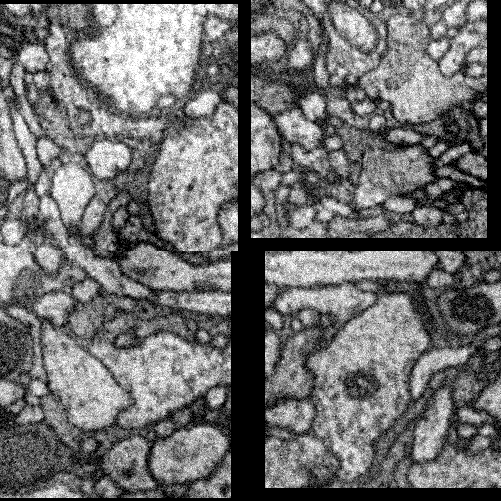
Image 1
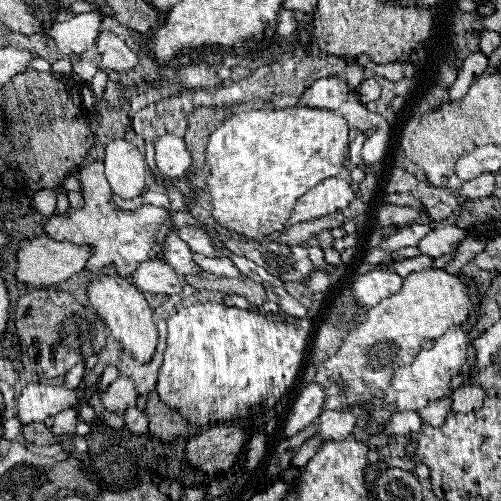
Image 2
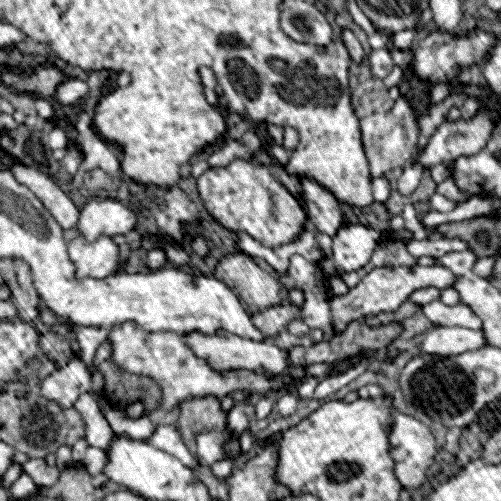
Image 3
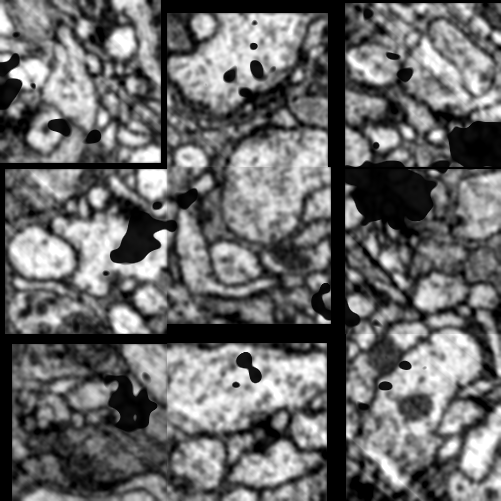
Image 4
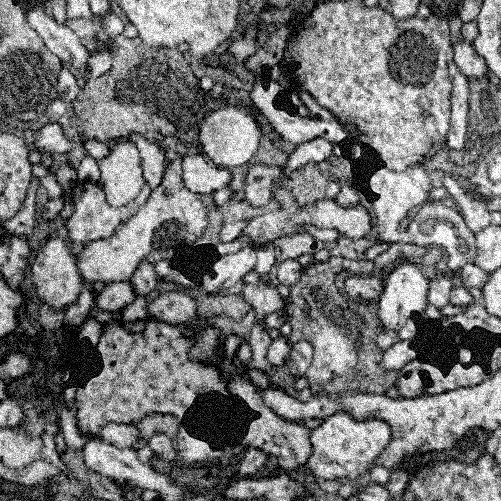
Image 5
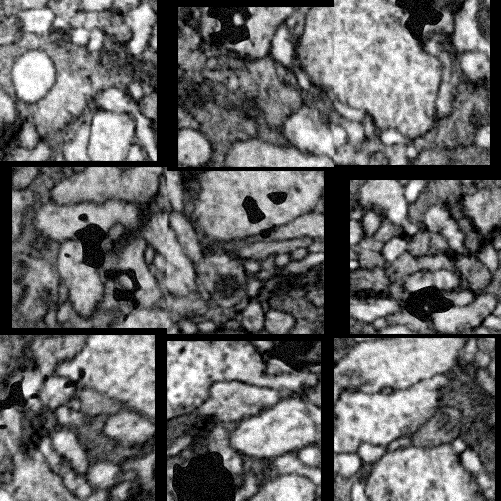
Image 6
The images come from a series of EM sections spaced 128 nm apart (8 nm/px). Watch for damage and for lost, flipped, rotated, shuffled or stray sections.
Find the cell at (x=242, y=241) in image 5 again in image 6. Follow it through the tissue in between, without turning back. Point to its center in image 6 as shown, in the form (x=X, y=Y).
(x=166, y=200)

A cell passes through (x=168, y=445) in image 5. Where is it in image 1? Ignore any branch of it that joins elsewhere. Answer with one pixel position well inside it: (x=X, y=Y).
(x=126, y=464)

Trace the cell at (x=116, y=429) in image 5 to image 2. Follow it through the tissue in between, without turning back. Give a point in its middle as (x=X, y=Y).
(x=119, y=396)

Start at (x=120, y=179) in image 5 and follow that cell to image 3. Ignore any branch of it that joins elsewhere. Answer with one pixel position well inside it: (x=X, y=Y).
(x=95, y=259)

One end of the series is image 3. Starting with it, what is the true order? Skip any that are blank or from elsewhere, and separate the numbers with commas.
3, 1, 4, 2, 6, 5

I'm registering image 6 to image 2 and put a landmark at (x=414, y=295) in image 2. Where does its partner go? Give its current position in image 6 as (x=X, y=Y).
(x=391, y=344)

